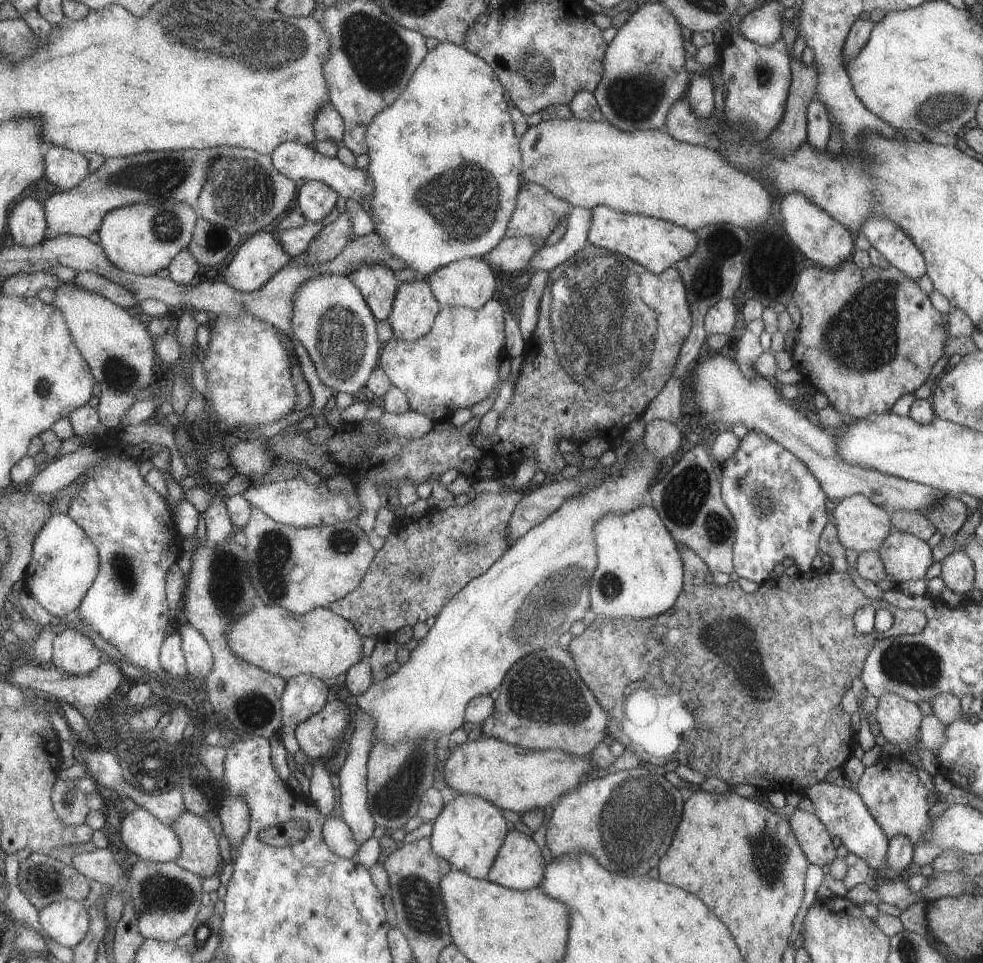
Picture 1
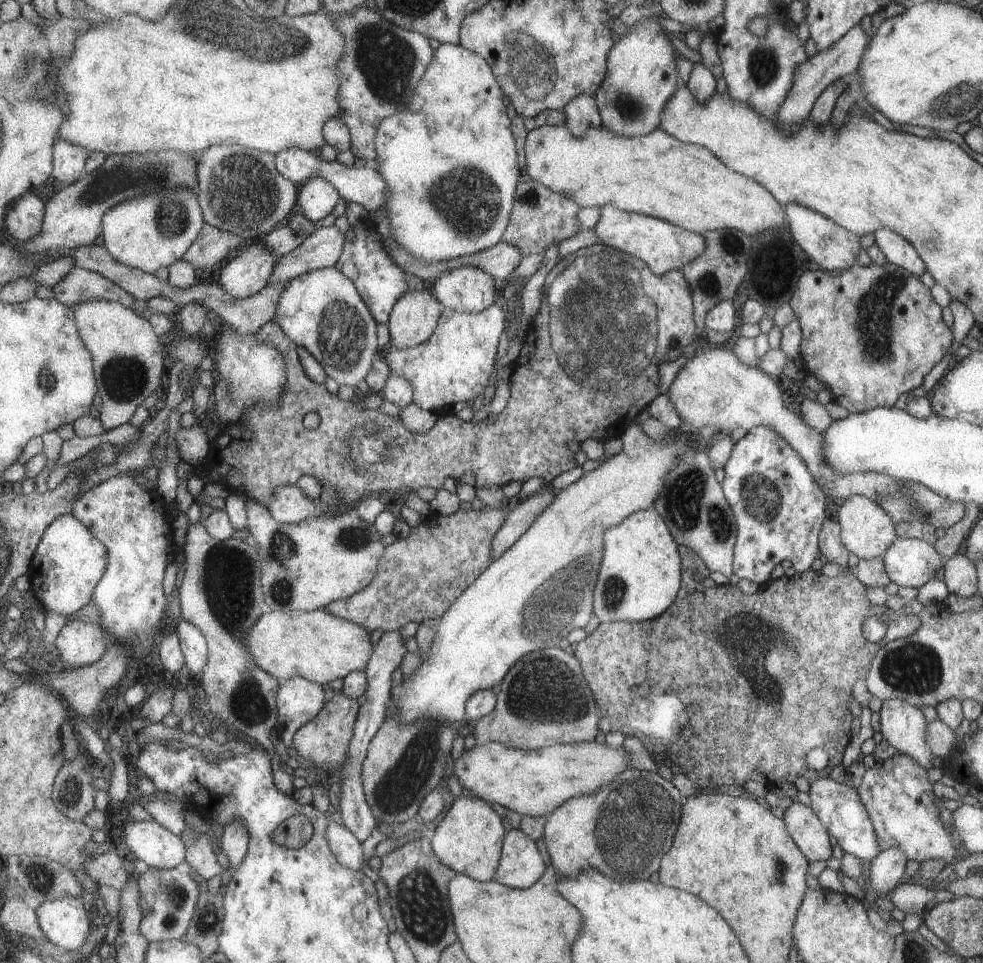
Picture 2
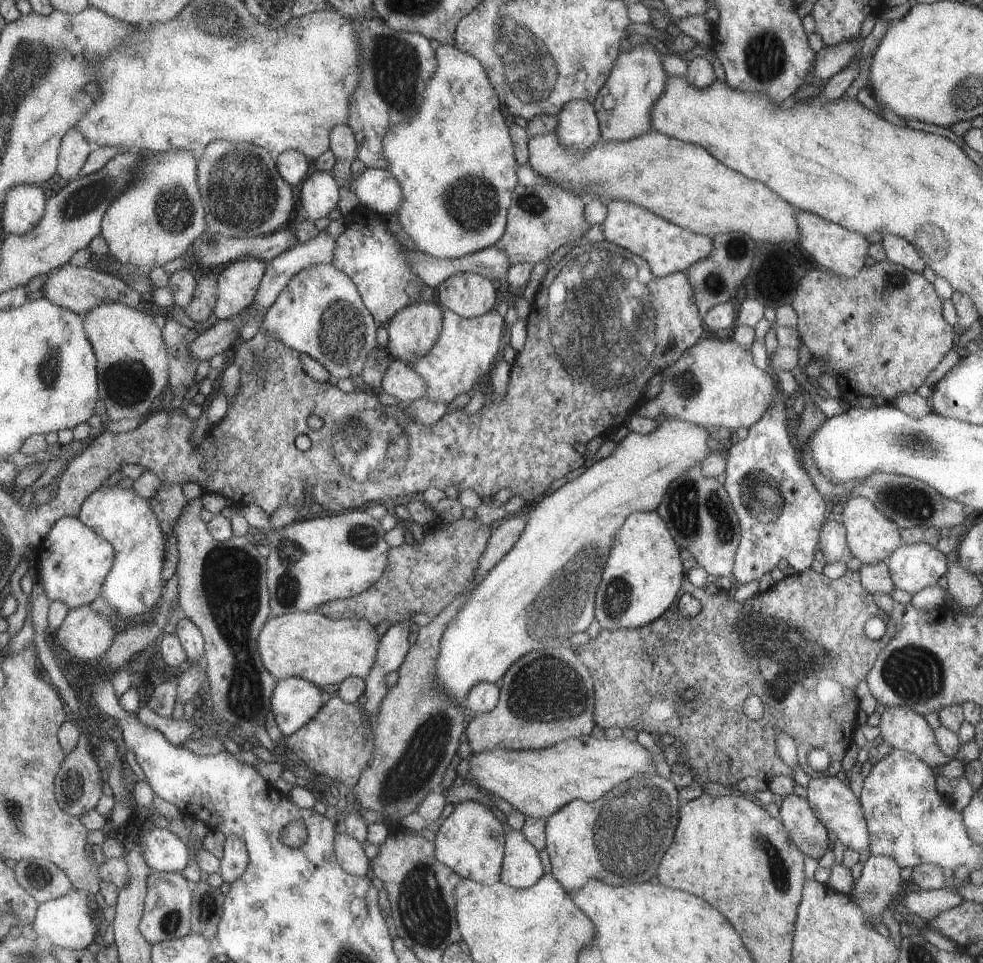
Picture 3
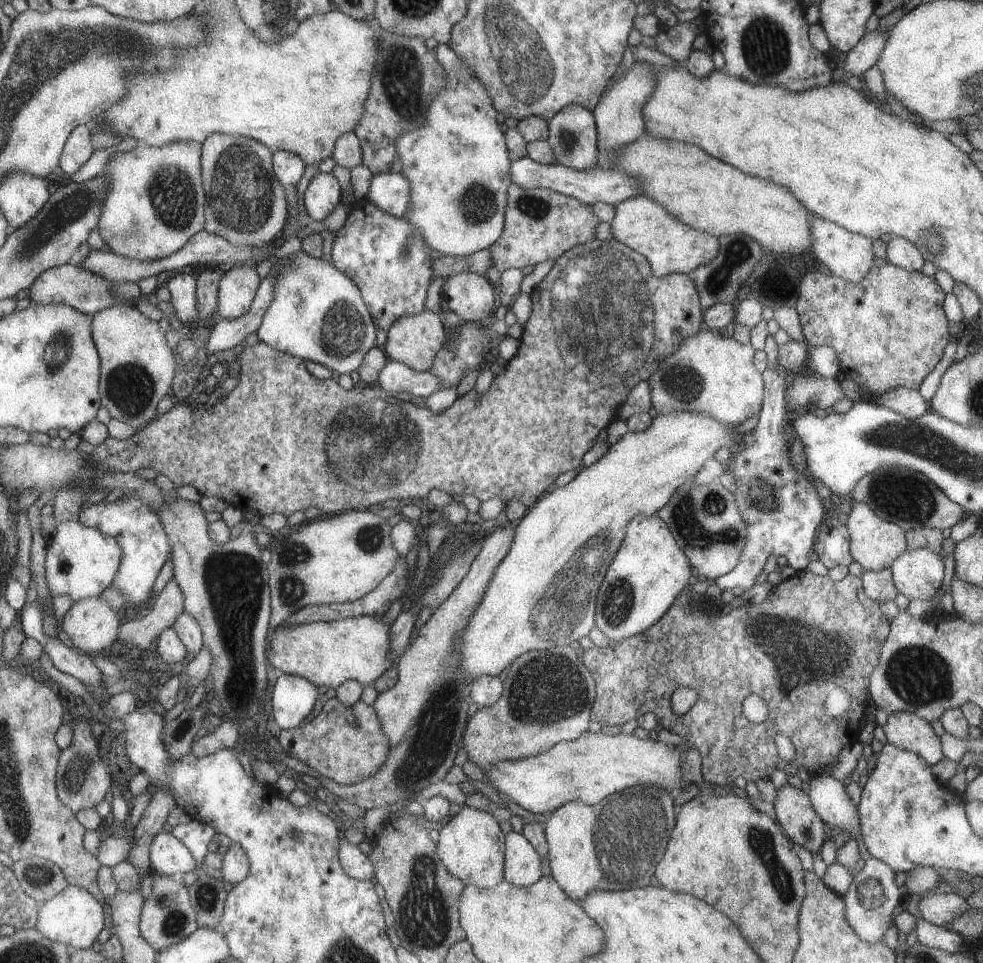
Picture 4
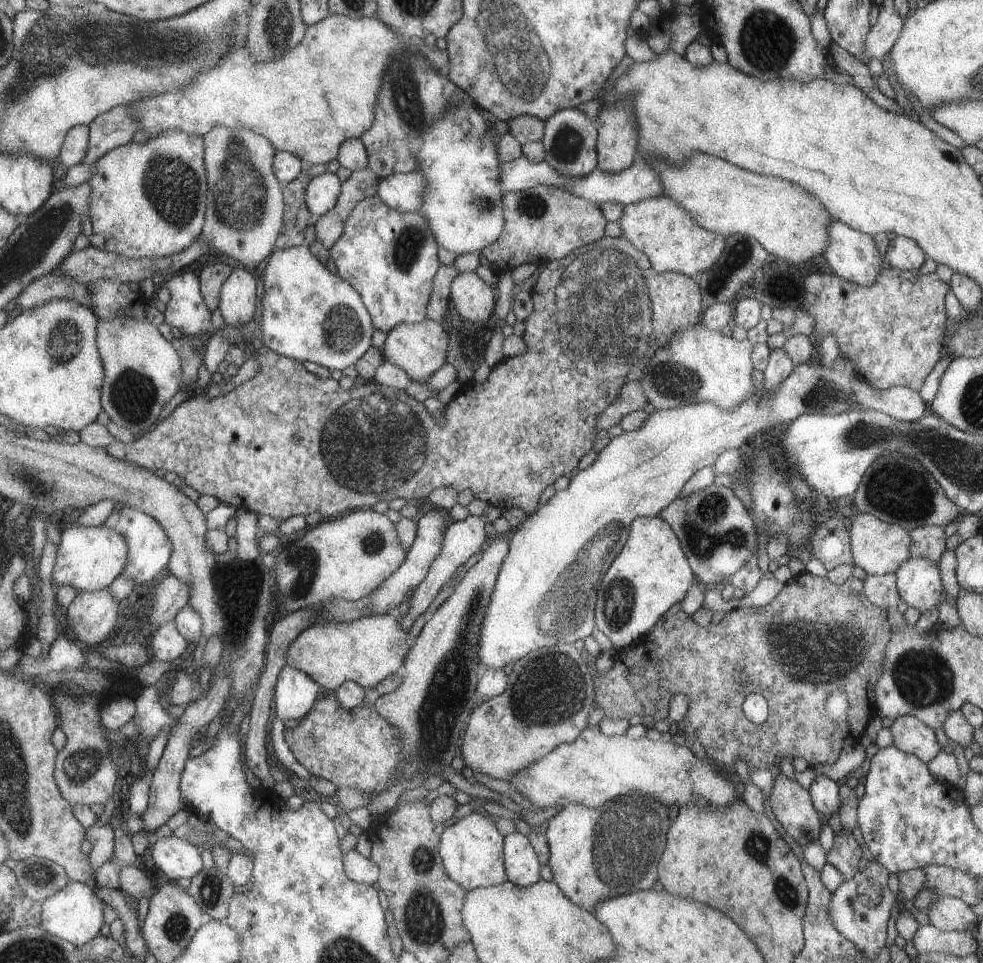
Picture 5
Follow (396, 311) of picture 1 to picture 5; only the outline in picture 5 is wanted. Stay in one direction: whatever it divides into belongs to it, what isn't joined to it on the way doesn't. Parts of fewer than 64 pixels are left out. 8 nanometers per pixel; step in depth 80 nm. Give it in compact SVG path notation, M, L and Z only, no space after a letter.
M423 319L418 323L399 323L386 334L381 346L382 357L389 364L402 368L412 381L424 383L445 364L448 333L443 330L440 322Z

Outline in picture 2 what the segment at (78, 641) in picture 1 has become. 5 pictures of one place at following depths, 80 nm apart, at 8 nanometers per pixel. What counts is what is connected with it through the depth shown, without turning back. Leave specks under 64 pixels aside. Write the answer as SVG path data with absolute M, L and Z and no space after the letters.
M70 620L59 633L55 647L64 667L79 668L95 664L108 651L110 635L100 622Z

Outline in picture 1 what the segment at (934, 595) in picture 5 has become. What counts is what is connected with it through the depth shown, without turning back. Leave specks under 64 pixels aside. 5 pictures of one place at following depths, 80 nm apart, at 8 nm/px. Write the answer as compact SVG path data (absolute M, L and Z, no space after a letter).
M891 531L888 534L888 538L884 540L878 553L883 563L884 571L891 576L896 585L900 582L905 582L905 580L924 580L925 571L933 562L932 548L925 541L899 531Z

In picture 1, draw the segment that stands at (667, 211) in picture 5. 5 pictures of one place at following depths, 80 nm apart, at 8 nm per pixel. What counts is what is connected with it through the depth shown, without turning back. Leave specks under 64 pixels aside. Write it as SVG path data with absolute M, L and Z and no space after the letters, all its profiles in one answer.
M597 205L590 211L590 229L586 234L587 243L610 253L629 257L640 265L644 265L652 273L662 273L674 262L687 258L697 244L697 238L693 231L663 219L620 213L603 205Z

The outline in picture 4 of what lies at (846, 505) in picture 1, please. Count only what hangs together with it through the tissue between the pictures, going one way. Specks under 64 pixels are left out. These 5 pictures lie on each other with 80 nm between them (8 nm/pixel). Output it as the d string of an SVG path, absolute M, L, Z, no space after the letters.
M851 502L847 506L845 526L848 530L850 555L864 571L883 571L907 550L905 530L896 524L881 520L865 503Z

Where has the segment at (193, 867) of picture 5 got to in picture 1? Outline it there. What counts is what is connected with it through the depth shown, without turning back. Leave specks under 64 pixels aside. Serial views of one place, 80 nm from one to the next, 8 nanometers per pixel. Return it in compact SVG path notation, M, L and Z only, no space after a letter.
M145 807L129 813L120 828L128 850L145 861L173 863L181 856L182 844L175 829Z

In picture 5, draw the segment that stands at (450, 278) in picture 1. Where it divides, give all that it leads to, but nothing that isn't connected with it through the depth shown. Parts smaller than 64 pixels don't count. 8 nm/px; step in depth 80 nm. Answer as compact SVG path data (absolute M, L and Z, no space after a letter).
M475 271L459 273L453 278L449 288L448 298L462 320L479 324L491 316L495 296Z

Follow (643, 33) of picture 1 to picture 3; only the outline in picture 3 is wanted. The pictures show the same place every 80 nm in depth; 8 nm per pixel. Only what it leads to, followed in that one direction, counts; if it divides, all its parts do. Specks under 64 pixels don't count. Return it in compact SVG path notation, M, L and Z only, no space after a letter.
M649 42L632 47L629 52L621 52L612 66L607 82L591 102L598 120L600 138L604 141L626 141L651 130L651 110L655 102L663 95L667 80L668 76L661 68L660 54Z

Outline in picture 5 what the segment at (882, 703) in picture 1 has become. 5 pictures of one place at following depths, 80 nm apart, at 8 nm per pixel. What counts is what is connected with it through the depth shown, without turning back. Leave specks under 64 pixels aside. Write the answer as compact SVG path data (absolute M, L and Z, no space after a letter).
M898 716L894 718L888 729L892 734L892 744L896 749L916 756L925 764L941 751L933 729L917 720L917 717Z

